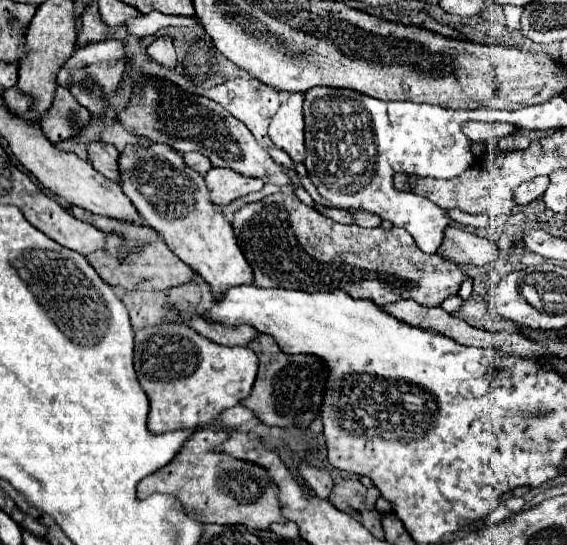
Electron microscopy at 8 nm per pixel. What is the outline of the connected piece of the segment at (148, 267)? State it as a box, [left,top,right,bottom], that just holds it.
[86,234,198,290]

